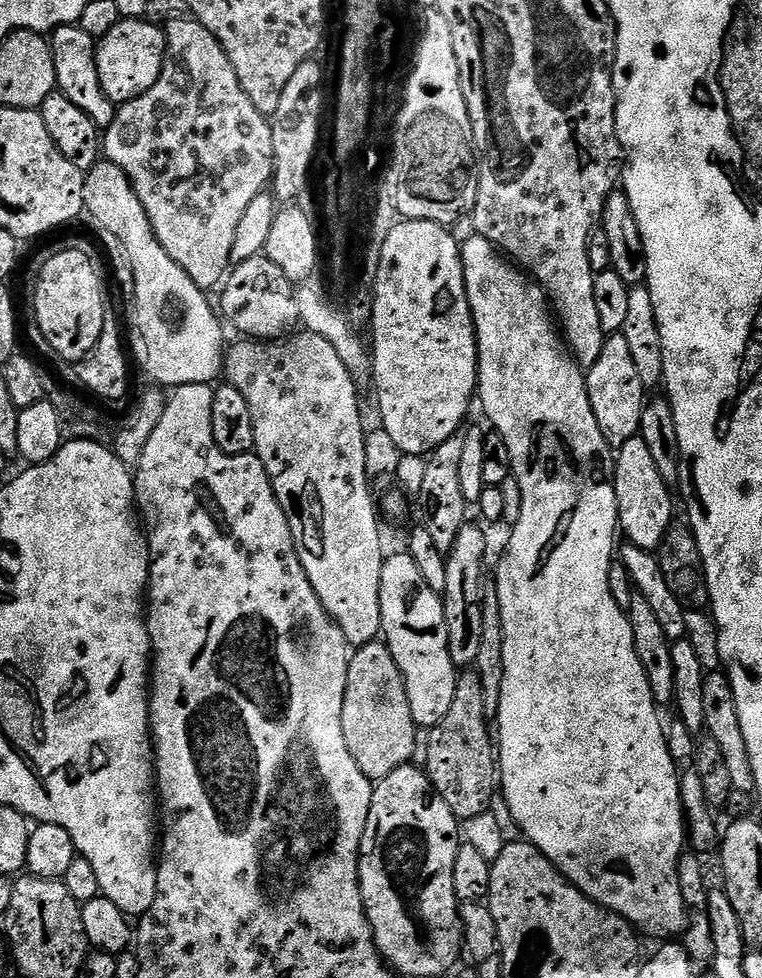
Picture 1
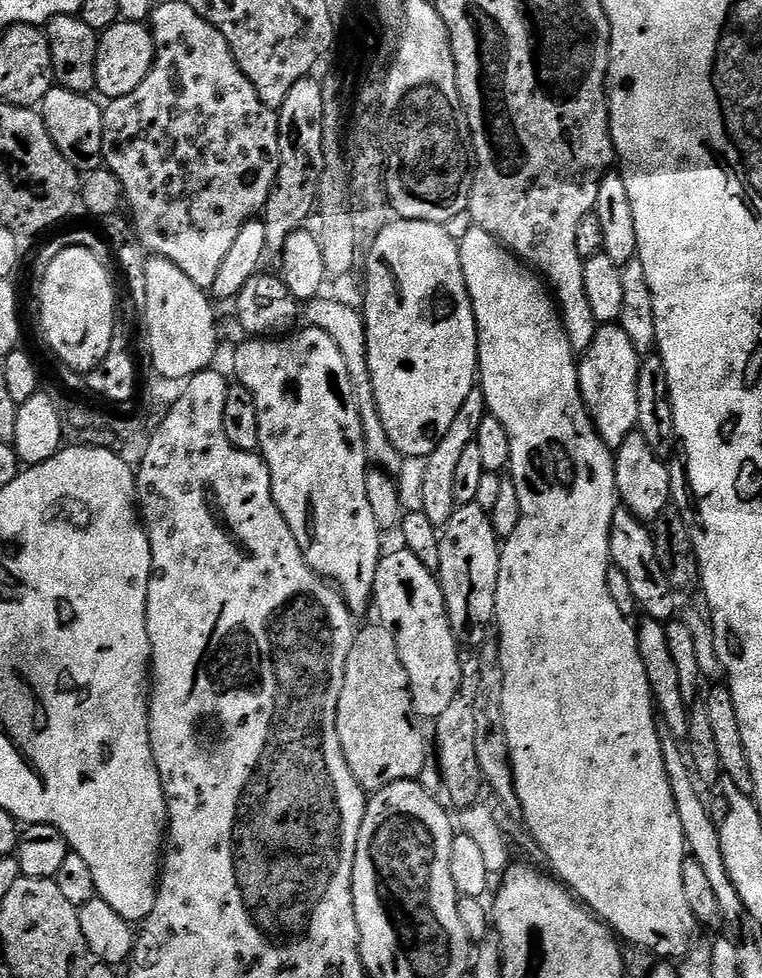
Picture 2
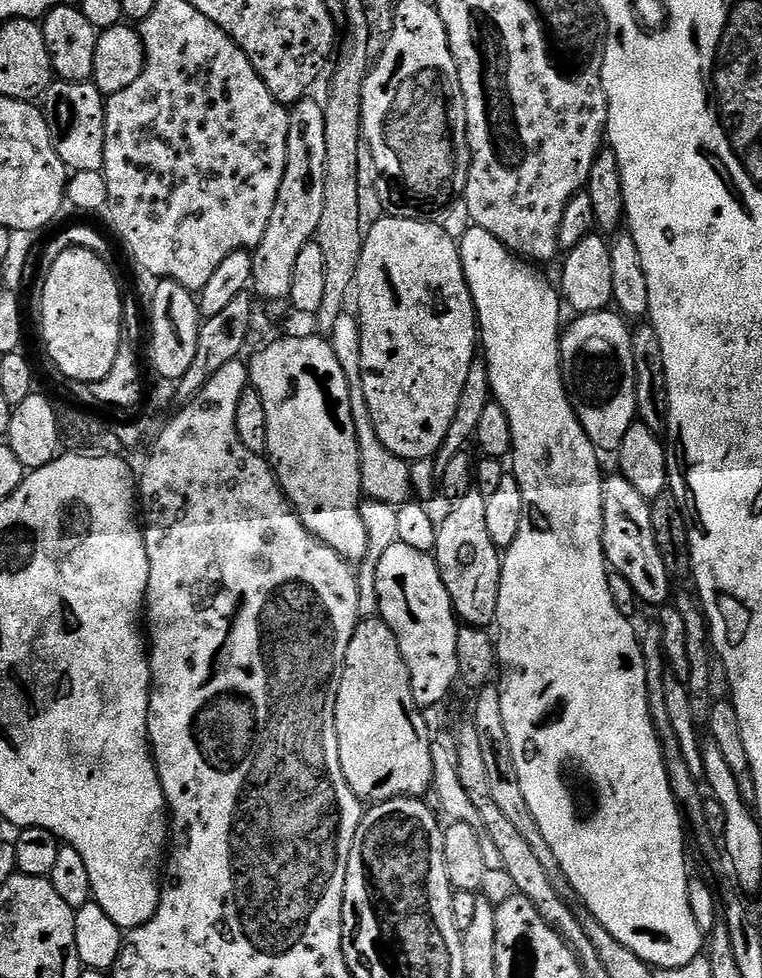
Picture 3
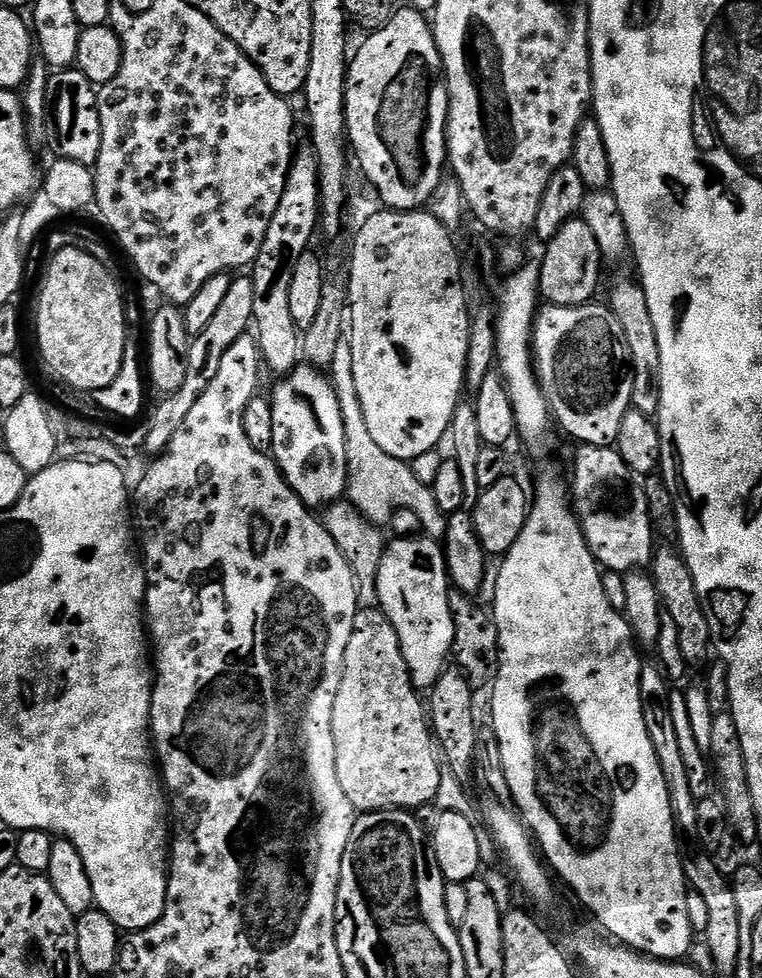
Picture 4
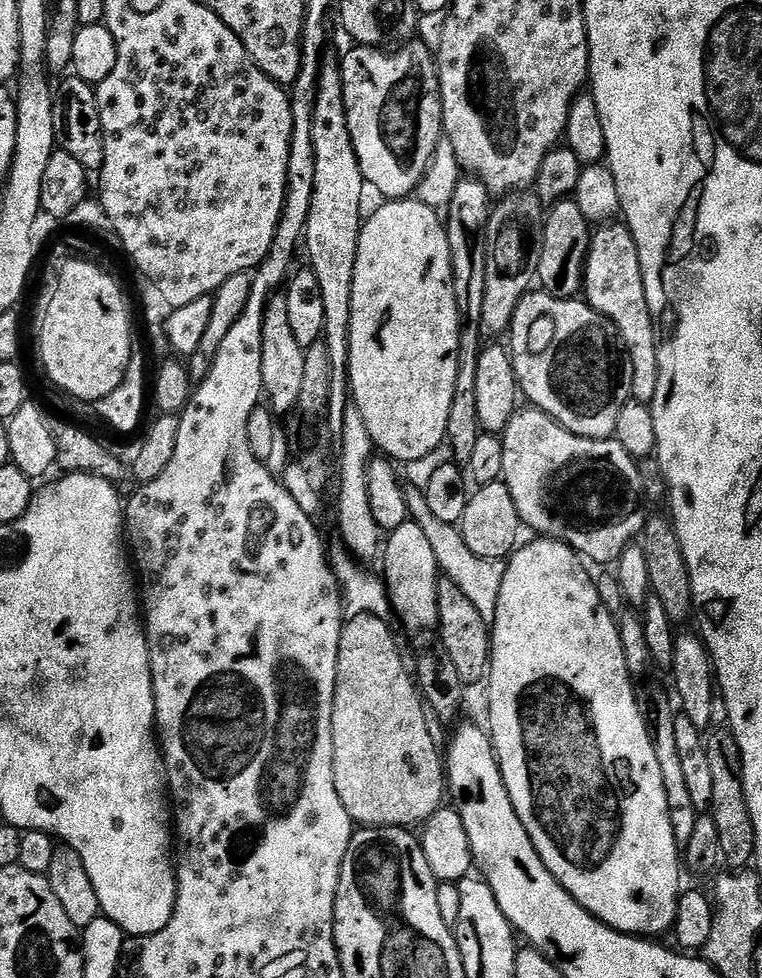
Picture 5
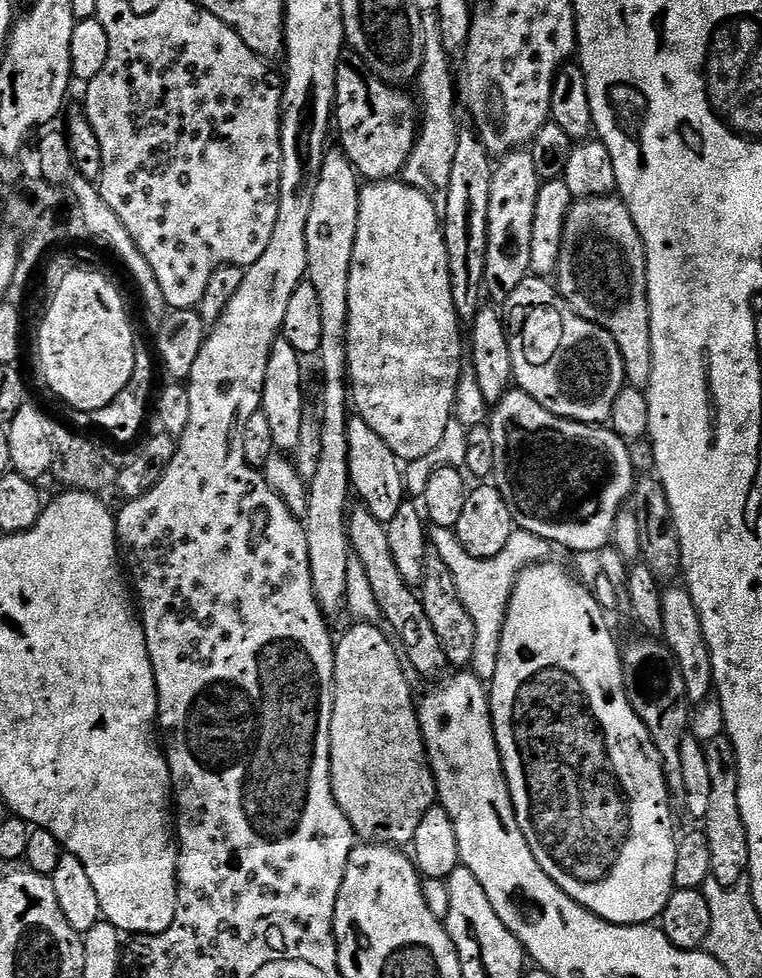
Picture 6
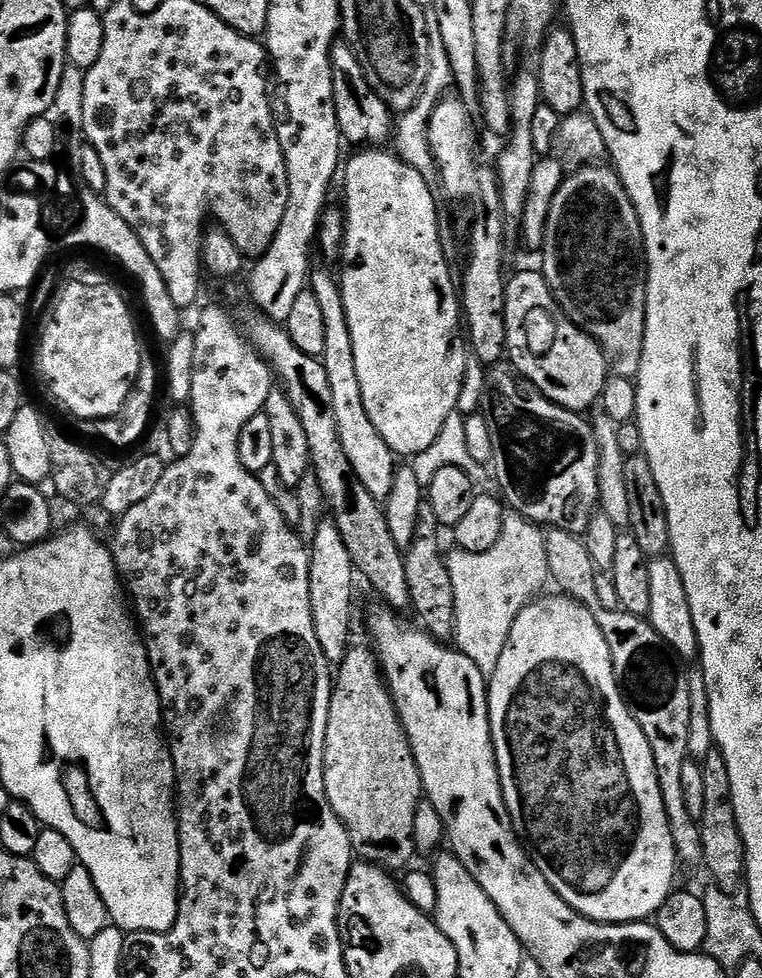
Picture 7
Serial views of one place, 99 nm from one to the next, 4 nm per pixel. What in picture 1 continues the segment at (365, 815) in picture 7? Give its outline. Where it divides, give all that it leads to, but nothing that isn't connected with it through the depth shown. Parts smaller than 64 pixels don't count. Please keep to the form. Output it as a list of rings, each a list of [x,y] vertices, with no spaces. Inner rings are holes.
[[[383,642],[359,645],[348,661],[346,694],[342,702],[342,734],[346,738],[346,746],[350,746],[350,754],[354,754],[354,762],[358,762],[358,770],[373,782],[386,778],[386,774],[394,774],[394,770],[413,759],[411,756],[415,752],[417,755],[416,732],[418,725],[410,714],[406,686],[398,670],[398,662],[394,662],[394,654],[390,654],[388,645]]]

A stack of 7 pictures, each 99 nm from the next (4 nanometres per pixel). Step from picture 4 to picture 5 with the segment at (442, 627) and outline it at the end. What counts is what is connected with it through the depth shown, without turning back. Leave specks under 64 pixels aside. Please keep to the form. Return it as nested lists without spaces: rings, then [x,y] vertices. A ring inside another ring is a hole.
[[[411,518],[398,530],[394,530],[382,548],[384,558],[384,575],[388,598],[392,611],[409,628],[416,632],[419,628],[435,629],[440,623],[438,614],[438,567],[433,547],[422,529]]]

